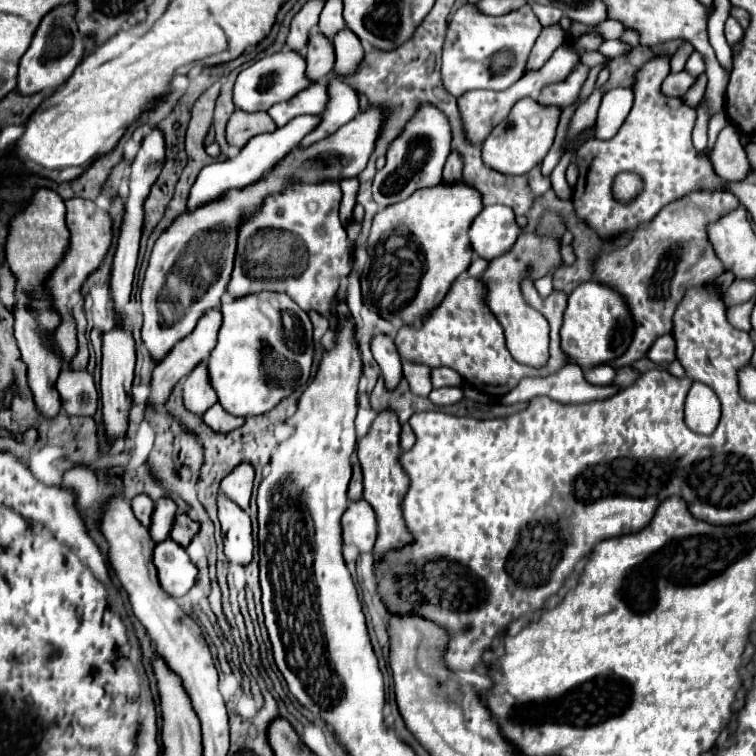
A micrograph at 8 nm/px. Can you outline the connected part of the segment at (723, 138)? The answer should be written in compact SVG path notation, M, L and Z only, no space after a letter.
M728 125L726 129L722 129L718 133L710 159L712 159L714 171L720 177L730 179L730 181L740 181L748 175L750 163L748 163L748 157L746 157L746 151L742 145L746 145L746 141L742 139L742 143L740 143L740 135L738 135L736 127Z

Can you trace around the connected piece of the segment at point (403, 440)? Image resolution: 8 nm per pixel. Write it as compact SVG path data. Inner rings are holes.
M406 422L401 427L400 447L402 447L402 451L410 450L415 442L416 442L416 436L412 431L408 422Z

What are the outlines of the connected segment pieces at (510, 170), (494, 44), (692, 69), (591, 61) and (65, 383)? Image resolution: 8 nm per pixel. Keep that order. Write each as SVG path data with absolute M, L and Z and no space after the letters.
M532 97L520 99L506 121L494 127L494 131L488 135L488 139L482 143L482 159L488 167L504 173L504 175L524 175L536 165L542 163L546 153L550 151L556 127L560 121L562 109L554 109L554 105L542 105Z
M462 5L448 23L448 33L442 53L442 81L448 93L460 97L474 89L504 91L526 73L530 49L538 39L542 25L534 17L530 5L514 13L490 17L476 11L476 5Z
M694 51L692 55L690 55L690 59L686 61L686 67L684 67L692 77L698 77L702 71L704 71L704 59L700 57L700 53L698 51Z
M590 51L590 53L582 53L582 63L588 67L588 69L592 69L592 67L596 67L596 65L608 65L610 63L610 59L608 57L604 57L604 55L600 55L598 51Z
M62 369L56 381L56 389L62 399L62 409L68 415L94 417L98 411L98 391L88 371Z

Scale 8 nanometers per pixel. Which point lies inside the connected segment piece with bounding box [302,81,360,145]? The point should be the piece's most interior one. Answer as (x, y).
(343, 107)

